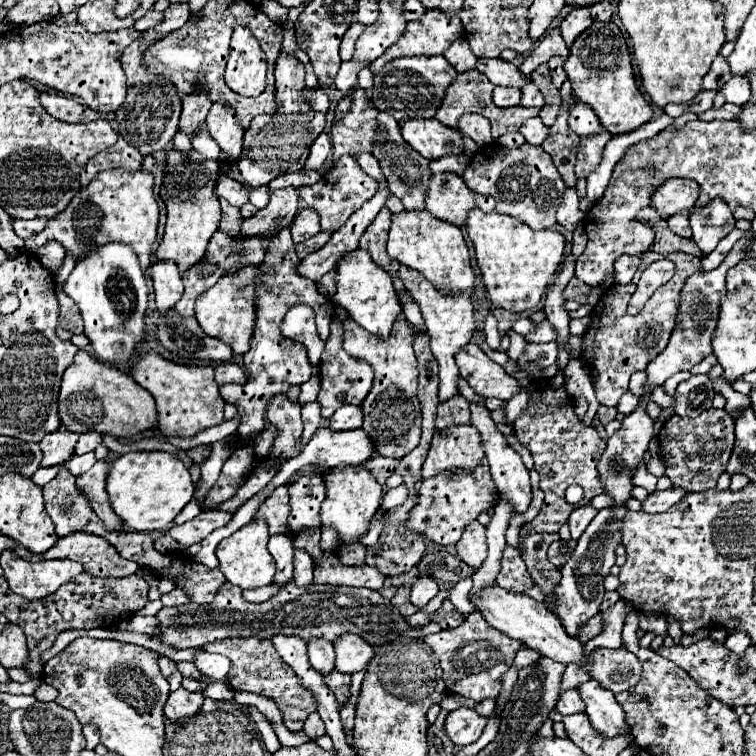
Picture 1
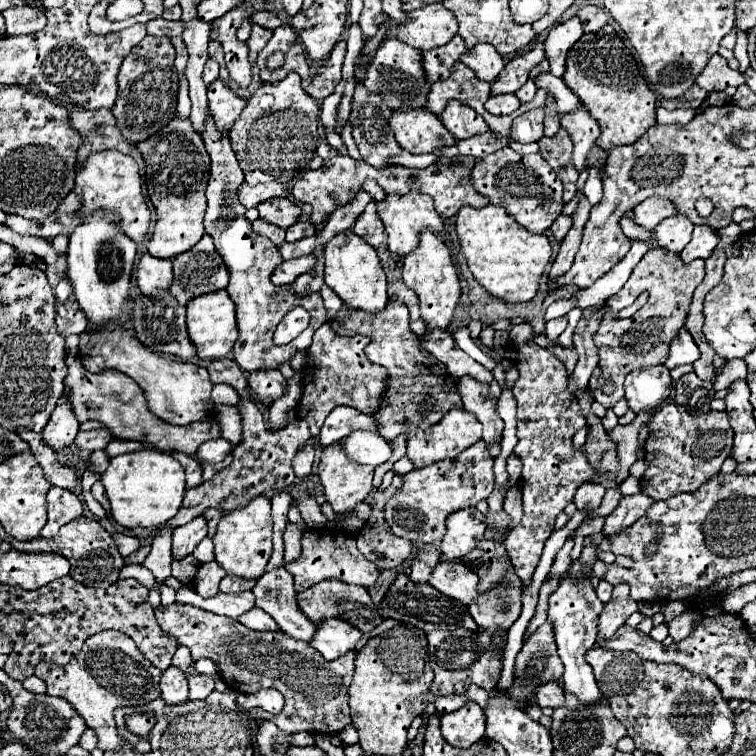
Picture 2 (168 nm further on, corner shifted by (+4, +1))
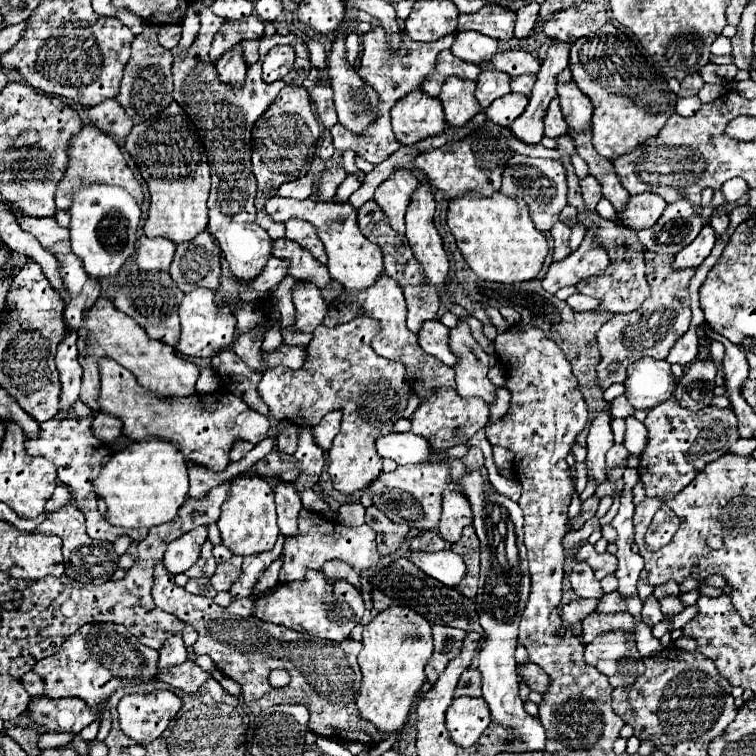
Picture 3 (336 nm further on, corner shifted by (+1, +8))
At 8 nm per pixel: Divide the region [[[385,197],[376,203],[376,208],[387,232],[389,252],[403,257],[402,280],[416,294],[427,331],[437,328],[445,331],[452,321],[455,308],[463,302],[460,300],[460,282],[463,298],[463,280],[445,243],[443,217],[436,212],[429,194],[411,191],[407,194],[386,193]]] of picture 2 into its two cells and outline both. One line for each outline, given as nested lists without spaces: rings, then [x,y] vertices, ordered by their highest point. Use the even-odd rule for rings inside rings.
[[[419,191],[407,192],[407,194],[386,193],[386,198],[376,203],[378,216],[382,220],[387,232],[389,252],[393,255],[405,257],[410,254],[420,243],[422,231],[429,230],[441,237],[445,237],[445,224],[443,217],[435,210],[434,201],[429,194]]]
[[[429,230],[422,231],[418,247],[403,257],[402,280],[416,294],[420,315],[427,325],[427,331],[435,331],[437,328],[440,328],[441,331],[447,330],[455,308],[463,302],[460,300],[460,282],[463,298],[463,280],[452,259],[445,239]]]

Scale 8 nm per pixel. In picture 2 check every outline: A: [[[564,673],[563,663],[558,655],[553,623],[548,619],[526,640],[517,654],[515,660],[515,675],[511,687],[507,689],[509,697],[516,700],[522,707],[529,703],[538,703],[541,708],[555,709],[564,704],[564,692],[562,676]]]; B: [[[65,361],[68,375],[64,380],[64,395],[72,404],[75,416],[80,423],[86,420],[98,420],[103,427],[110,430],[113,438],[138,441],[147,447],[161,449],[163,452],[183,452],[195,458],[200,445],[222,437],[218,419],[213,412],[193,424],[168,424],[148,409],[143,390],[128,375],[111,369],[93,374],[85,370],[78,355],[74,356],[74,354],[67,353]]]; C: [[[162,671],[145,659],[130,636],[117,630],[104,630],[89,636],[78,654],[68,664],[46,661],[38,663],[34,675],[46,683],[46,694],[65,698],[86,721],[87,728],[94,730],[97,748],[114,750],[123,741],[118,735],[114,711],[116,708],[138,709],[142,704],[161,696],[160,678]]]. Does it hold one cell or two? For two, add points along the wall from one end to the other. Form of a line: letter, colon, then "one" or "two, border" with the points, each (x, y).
A: two, border (561, 682), (554, 680), (543, 682), (534, 691), (534, 701)
B: one
C: one

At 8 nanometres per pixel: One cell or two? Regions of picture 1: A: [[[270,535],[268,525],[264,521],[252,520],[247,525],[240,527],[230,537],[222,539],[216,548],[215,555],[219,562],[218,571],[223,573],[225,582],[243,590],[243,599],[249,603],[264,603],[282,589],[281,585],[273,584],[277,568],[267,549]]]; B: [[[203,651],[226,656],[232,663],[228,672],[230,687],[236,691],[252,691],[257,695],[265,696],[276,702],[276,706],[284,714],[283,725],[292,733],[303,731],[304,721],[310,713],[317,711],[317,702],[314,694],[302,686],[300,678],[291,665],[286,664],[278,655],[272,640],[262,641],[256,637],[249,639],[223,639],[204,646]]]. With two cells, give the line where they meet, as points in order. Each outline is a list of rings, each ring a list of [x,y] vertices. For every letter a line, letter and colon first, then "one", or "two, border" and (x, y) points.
A: two, border (272, 584), (257, 587), (243, 590)
B: one

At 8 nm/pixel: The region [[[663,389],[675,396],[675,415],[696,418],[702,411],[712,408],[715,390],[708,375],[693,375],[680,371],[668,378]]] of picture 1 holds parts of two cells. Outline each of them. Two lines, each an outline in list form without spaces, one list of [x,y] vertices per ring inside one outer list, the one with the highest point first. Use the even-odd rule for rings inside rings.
[[[680,371],[665,381],[663,389],[665,389],[666,392],[670,393],[670,395],[675,396],[675,391],[678,388],[678,384],[683,383],[683,381],[691,378],[692,373],[690,373],[690,371]]]
[[[693,375],[678,384],[675,391],[675,415],[696,418],[702,411],[712,408],[715,390],[708,375]]]

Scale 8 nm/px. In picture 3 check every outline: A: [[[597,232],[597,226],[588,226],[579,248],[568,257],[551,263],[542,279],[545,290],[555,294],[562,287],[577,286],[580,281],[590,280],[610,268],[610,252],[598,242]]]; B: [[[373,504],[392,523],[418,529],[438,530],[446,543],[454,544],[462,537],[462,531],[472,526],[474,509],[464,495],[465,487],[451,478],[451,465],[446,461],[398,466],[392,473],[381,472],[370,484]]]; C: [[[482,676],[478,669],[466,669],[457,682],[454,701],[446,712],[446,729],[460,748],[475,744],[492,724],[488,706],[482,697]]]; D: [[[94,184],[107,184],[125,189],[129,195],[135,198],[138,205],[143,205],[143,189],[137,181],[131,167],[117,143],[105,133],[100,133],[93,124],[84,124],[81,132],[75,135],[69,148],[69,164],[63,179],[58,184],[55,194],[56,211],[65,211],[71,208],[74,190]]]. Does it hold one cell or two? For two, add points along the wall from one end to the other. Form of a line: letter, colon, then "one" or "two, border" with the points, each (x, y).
A: one
B: two, border (463, 494), (457, 491), (446, 491), (442, 495), (438, 529)
C: two, border (481, 696), (464, 695), (454, 699)
D: one

